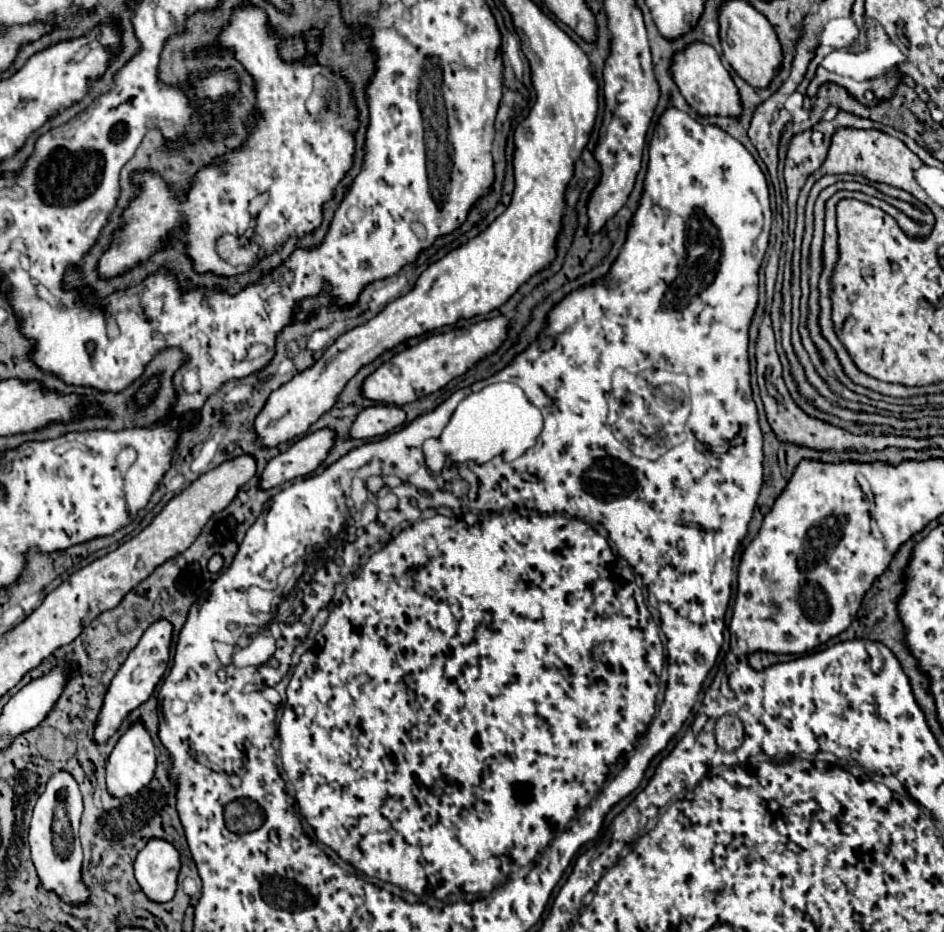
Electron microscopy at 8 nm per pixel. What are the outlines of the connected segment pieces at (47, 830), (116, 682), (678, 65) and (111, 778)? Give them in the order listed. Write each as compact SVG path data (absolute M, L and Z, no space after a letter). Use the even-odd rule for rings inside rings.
M61 771L57 775L53 775L47 783L45 793L37 799L35 809L33 809L33 819L31 819L31 829L29 829L29 847L31 847L31 859L35 863L37 875L41 885L47 891L53 891L63 903L79 907L83 903L89 901L89 887L83 883L83 875L81 875L81 865L83 865L83 853L81 853L81 845L79 845L79 819L83 813L83 801L81 801L81 793L77 787L77 781L67 773ZM67 819L75 837L75 845L73 851L67 859L61 859L53 853L53 831L55 831L55 823Z
M159 619L155 621L141 637L141 641L137 643L137 647L129 653L129 657L125 659L125 663L121 665L121 669L117 671L117 675L111 681L111 687L105 695L101 713L99 713L99 723L95 727L95 741L97 743L105 743L123 723L123 719L141 703L145 703L155 685L161 681L167 663L169 663L169 647L171 647L171 637L173 637L173 625L167 619Z
M693 43L689 45L685 51L677 53L673 57L673 79L677 83L677 87L681 89L681 95L685 97L685 101L703 117L739 117L743 107L741 107L741 99L739 99L739 91L729 75L729 71L725 69L725 65L721 63L721 57L715 53L715 49L707 43Z
M133 723L117 741L113 747L109 759L107 759L107 787L109 793L115 797L127 797L139 793L155 773L155 745L149 735L149 731L143 727L143 723Z

